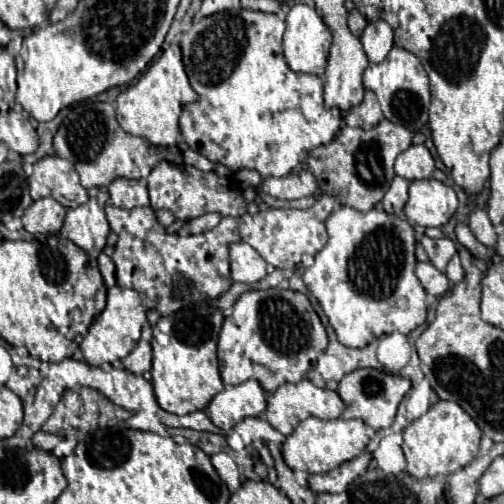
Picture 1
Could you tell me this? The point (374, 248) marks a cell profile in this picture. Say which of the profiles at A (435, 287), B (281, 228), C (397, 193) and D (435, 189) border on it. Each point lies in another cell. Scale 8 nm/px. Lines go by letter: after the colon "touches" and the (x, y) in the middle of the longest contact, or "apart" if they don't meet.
A: touches (419, 280)
B: touches (327, 230)
C: touches (389, 213)
D: touches (408, 221)

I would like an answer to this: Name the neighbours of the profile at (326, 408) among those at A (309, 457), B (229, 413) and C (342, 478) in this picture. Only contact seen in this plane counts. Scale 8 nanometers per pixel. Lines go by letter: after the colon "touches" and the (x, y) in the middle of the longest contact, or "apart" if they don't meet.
A: touches (306, 419)
B: touches (266, 404)
C: apart

